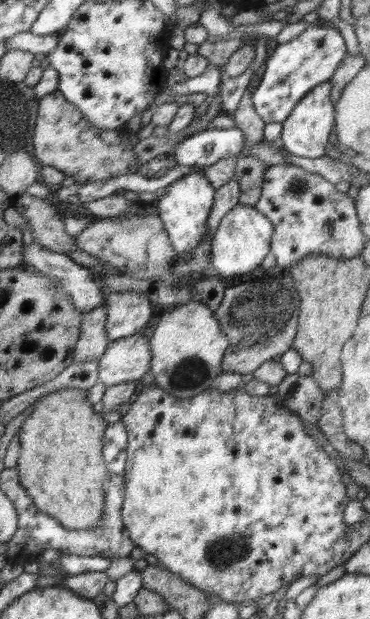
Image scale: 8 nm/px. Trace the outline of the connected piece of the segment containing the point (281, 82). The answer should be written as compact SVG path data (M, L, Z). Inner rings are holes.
M308 27L296 39L277 44L268 57L264 74L251 95L256 114L265 124L284 123L290 112L311 88L332 78L337 66L345 58L346 45L338 29L330 27Z

